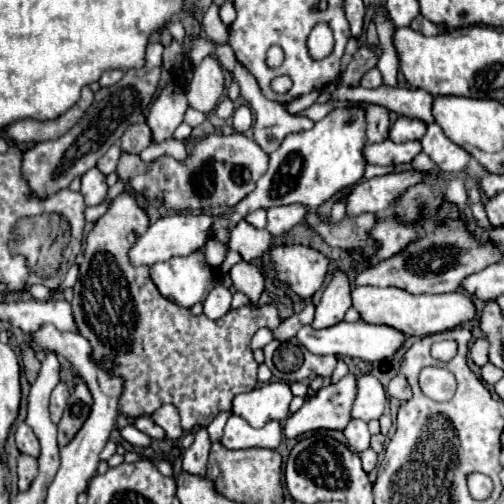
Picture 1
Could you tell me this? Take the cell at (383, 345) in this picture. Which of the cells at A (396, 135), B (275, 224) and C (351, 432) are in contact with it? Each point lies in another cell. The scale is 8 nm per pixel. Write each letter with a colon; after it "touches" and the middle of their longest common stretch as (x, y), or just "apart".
A: apart
B: apart
C: apart

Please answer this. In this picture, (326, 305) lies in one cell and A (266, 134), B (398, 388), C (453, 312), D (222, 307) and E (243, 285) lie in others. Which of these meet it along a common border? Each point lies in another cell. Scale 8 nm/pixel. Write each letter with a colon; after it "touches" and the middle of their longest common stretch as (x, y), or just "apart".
A: apart
B: apart
C: touches (351, 297)
D: apart
E: apart

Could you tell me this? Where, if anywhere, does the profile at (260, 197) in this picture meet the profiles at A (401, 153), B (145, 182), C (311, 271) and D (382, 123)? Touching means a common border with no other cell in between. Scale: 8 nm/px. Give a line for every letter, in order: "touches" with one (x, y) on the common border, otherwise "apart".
A: touches (363, 154)
B: touches (253, 190)
C: apart
D: touches (365, 121)

